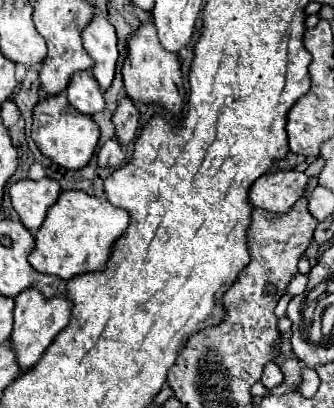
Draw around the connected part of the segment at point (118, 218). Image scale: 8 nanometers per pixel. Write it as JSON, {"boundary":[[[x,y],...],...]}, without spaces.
{"boundary":[[[64,191],[52,209],[48,209],[48,217],[36,233],[36,247],[28,261],[36,271],[56,275],[64,281],[80,273],[100,271],[110,257],[112,243],[128,227],[128,219],[124,209],[110,205],[108,201],[86,195],[84,191]]]}

